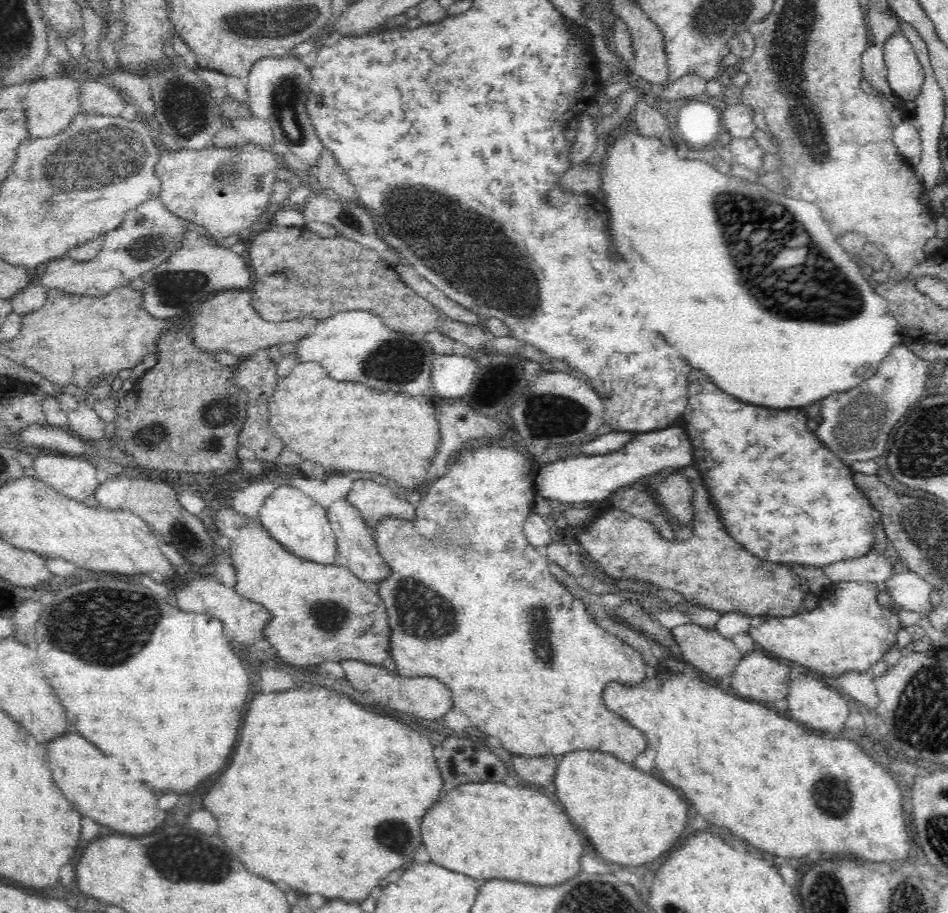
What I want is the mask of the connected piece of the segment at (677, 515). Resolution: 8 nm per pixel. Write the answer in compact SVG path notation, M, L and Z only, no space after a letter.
M675 471L660 482L656 490L662 506L668 510L668 514L674 516L676 522L680 522L683 526L694 522L694 488L687 476Z

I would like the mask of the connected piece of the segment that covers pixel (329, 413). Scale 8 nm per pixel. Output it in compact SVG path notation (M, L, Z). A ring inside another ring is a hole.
M300 362L290 371L290 373L278 380L274 394L272 394L268 410L270 413L269 423L270 428L283 440L283 444L288 449L300 454L303 460L312 460L318 466L318 470L354 470L354 472L378 472L384 478L390 478L390 482L399 487L404 493L411 489L420 489L419 484L428 478L428 466L432 458L436 455L436 448L440 444L440 423L436 418L436 407L432 405L429 397L413 397L398 392L376 392L364 384L356 384L356 382L336 382L328 376L328 372L324 370L320 363Z

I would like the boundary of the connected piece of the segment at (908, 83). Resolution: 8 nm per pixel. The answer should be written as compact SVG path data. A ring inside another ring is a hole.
M903 33L893 34L883 54L888 84L904 103L912 102L924 84L924 69L911 42Z

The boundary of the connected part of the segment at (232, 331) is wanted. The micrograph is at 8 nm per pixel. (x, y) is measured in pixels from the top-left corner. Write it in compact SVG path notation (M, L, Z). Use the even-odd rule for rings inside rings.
M246 290L220 292L203 302L191 316L193 344L204 353L226 351L234 356L246 358L261 349L270 349L285 343L298 343L318 324L314 318L299 318L288 322L268 322L253 307L252 294Z

